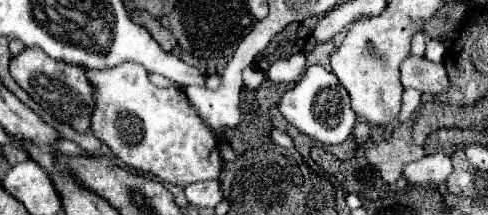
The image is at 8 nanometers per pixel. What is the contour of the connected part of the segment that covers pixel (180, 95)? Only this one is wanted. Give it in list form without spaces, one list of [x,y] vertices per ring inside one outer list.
[[[120,64],[106,72],[86,72],[98,90],[92,134],[108,144],[120,162],[132,166],[136,172],[146,172],[178,186],[218,178],[222,160],[216,138],[196,118],[182,90],[156,88],[140,64]]]

